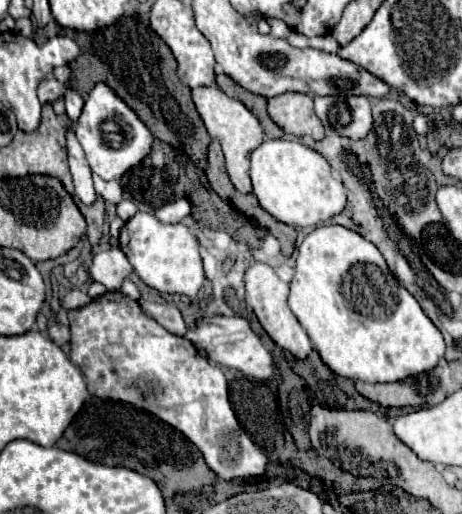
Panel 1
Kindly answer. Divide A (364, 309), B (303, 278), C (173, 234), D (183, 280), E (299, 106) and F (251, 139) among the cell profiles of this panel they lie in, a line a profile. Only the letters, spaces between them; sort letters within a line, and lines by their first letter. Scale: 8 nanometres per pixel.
A B
C D
E
F

